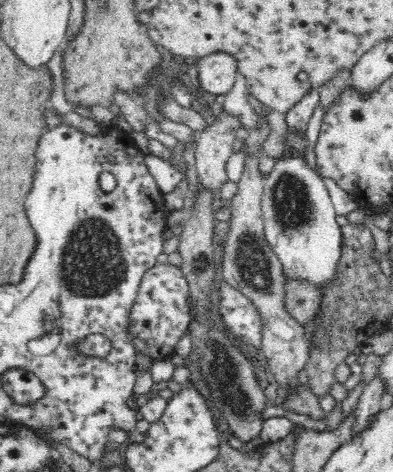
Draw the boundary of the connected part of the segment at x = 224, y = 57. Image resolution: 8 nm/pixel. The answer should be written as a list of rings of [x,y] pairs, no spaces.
[[[218,52],[200,58],[196,64],[198,64],[198,78],[202,92],[224,96],[234,88],[238,76],[238,62],[232,56]]]

